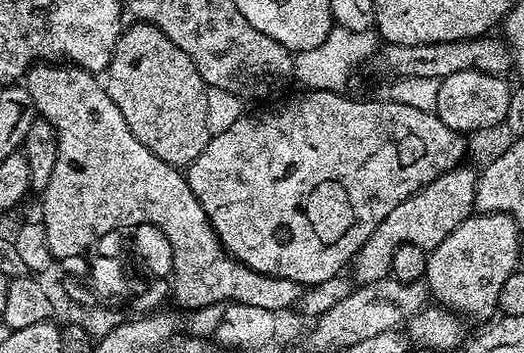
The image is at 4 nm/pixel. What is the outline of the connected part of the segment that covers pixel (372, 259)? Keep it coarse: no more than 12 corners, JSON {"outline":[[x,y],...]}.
{"outline":[[444,171],[386,213],[355,282],[389,278],[394,249],[429,253],[473,214],[476,176]]}

